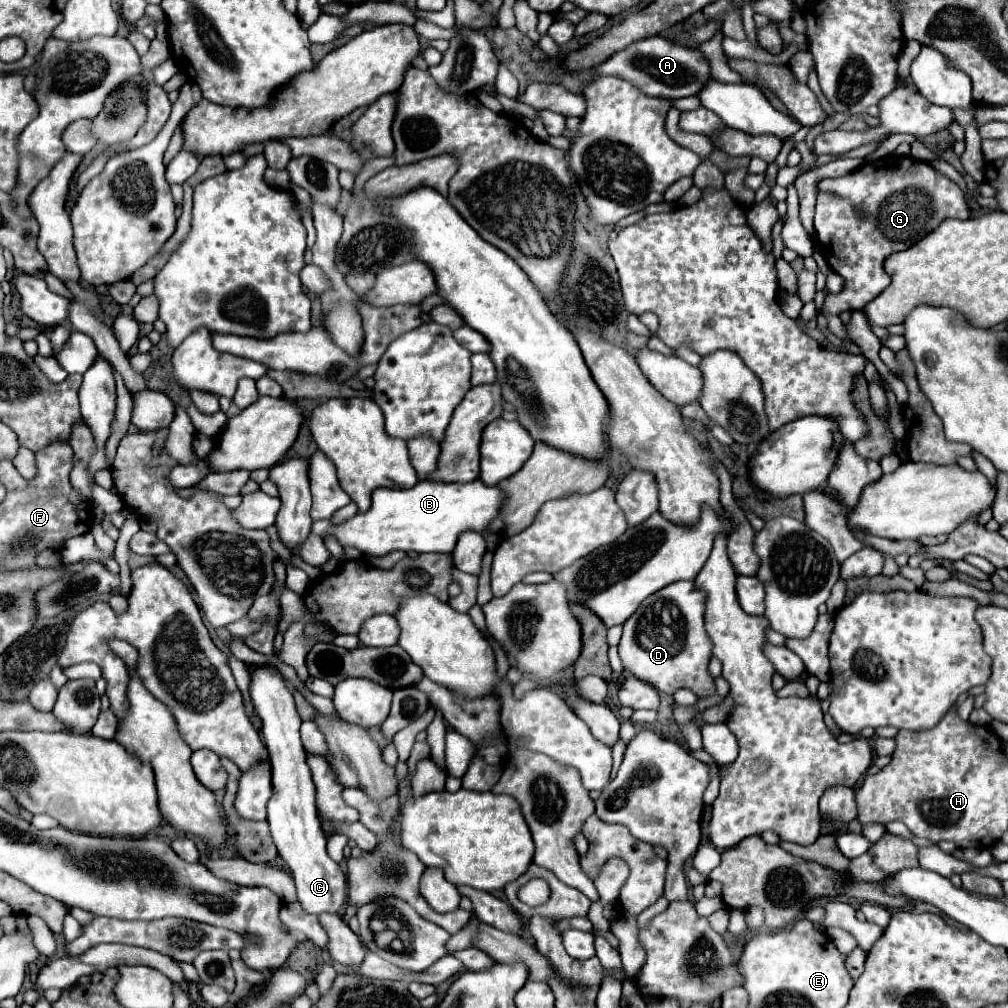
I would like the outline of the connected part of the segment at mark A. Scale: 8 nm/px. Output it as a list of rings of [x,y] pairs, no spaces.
[[[661,36],[637,40],[637,42],[629,44],[627,48],[615,52],[609,60],[605,60],[605,64],[599,66],[599,74],[619,76],[619,78],[631,82],[633,86],[637,86],[647,96],[669,98],[669,100],[697,94],[711,76],[709,62],[705,60],[705,56],[701,56],[701,52],[697,52],[693,48],[685,48],[681,44],[675,44],[669,38],[661,38]]]

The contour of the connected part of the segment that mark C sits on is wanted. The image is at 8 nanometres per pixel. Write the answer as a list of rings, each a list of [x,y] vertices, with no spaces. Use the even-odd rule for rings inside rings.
[[[253,664],[249,696],[257,716],[263,722],[261,734],[269,750],[273,796],[267,804],[267,822],[279,856],[285,860],[295,880],[299,902],[307,914],[319,916],[323,912],[339,912],[347,900],[347,882],[343,870],[337,862],[329,858],[325,848],[327,840],[321,830],[321,822],[315,808],[315,784],[307,766],[307,752],[299,738],[301,718],[297,714],[293,694],[275,668]]]

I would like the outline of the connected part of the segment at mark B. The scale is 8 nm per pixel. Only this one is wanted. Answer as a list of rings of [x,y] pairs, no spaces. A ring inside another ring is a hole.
[[[425,480],[425,482],[417,482],[413,488],[377,488],[373,492],[373,504],[369,508],[369,512],[365,514],[357,514],[351,520],[347,520],[341,526],[333,526],[327,520],[317,520],[311,524],[311,532],[317,532],[317,536],[337,536],[337,540],[343,546],[353,546],[357,550],[361,550],[363,554],[375,554],[375,556],[385,556],[393,550],[403,550],[403,552],[453,552],[459,536],[467,530],[475,530],[479,532],[487,544],[489,550],[493,552],[499,544],[499,536],[495,532],[489,530],[489,524],[501,514],[501,508],[505,504],[505,492],[497,486],[487,486],[481,484],[481,480],[473,480],[473,482],[441,482],[441,480]]]

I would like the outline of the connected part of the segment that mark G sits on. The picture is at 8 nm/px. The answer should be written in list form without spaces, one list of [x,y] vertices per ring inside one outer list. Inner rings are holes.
[[[893,154],[875,162],[865,162],[847,176],[821,180],[815,232],[819,244],[823,244],[821,252],[825,260],[833,272],[845,280],[845,288],[839,294],[829,294],[823,308],[831,314],[863,310],[891,284],[889,274],[883,268],[889,254],[917,244],[945,218],[969,216],[963,190],[953,180],[933,170],[927,162],[909,156],[899,158]],[[861,212],[867,216],[863,218]]]

